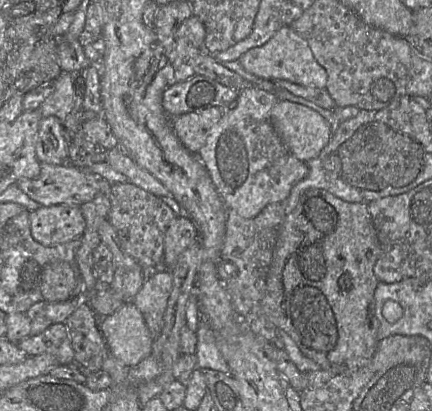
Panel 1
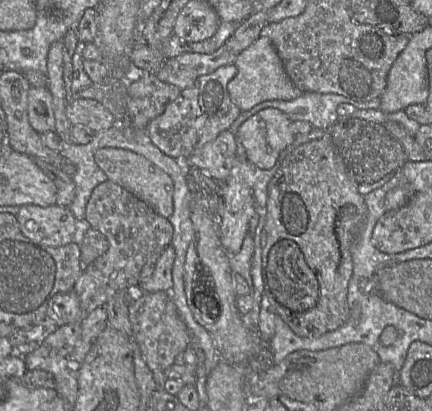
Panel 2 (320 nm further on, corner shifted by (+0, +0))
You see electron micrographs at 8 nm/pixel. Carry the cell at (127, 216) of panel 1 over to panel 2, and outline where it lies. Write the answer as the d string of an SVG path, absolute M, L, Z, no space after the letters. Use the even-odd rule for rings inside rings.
M106 180L92 191L86 206L86 224L101 232L109 241L108 250L88 265L74 284L81 306L81 321L99 306L104 306L114 292L138 288L140 272L146 265L155 265L174 234L170 221L157 214L144 201L122 186Z

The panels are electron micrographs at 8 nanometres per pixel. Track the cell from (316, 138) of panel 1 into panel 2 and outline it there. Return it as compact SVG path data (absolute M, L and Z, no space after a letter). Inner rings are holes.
M265 108L246 119L237 131L247 159L260 169L270 169L280 153L292 144L291 120L276 108Z

